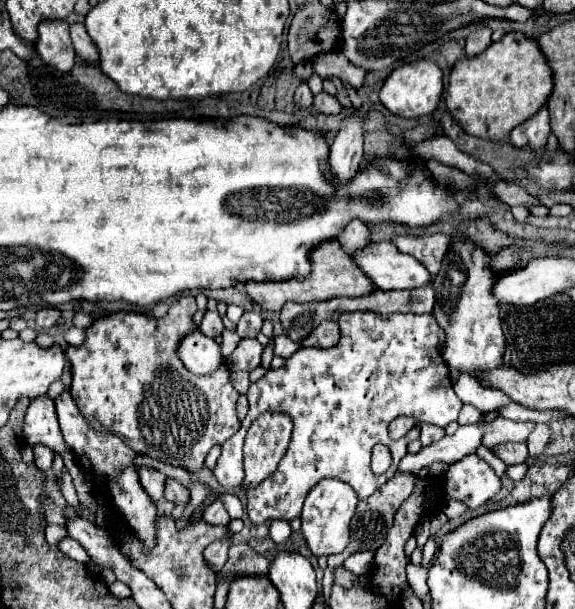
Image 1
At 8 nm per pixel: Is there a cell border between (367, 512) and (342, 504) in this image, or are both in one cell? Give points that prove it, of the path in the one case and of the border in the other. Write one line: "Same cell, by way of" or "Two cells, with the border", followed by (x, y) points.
Two cells, with the border (328, 557), (332, 554), (342, 553), (346, 546), (348, 546), (351, 521), (355, 516), (359, 501)

